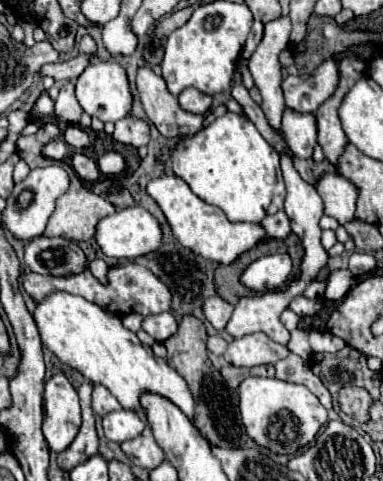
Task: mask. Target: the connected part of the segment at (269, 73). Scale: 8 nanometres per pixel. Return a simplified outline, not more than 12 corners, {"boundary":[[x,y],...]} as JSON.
{"boundary":[[289,16],[265,24],[249,60],[261,110],[283,136],[279,52],[289,46]]}

